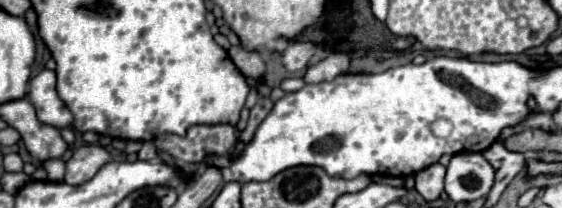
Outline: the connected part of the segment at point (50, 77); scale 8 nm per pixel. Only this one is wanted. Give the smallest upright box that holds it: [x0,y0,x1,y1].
[28,69,72,129]

